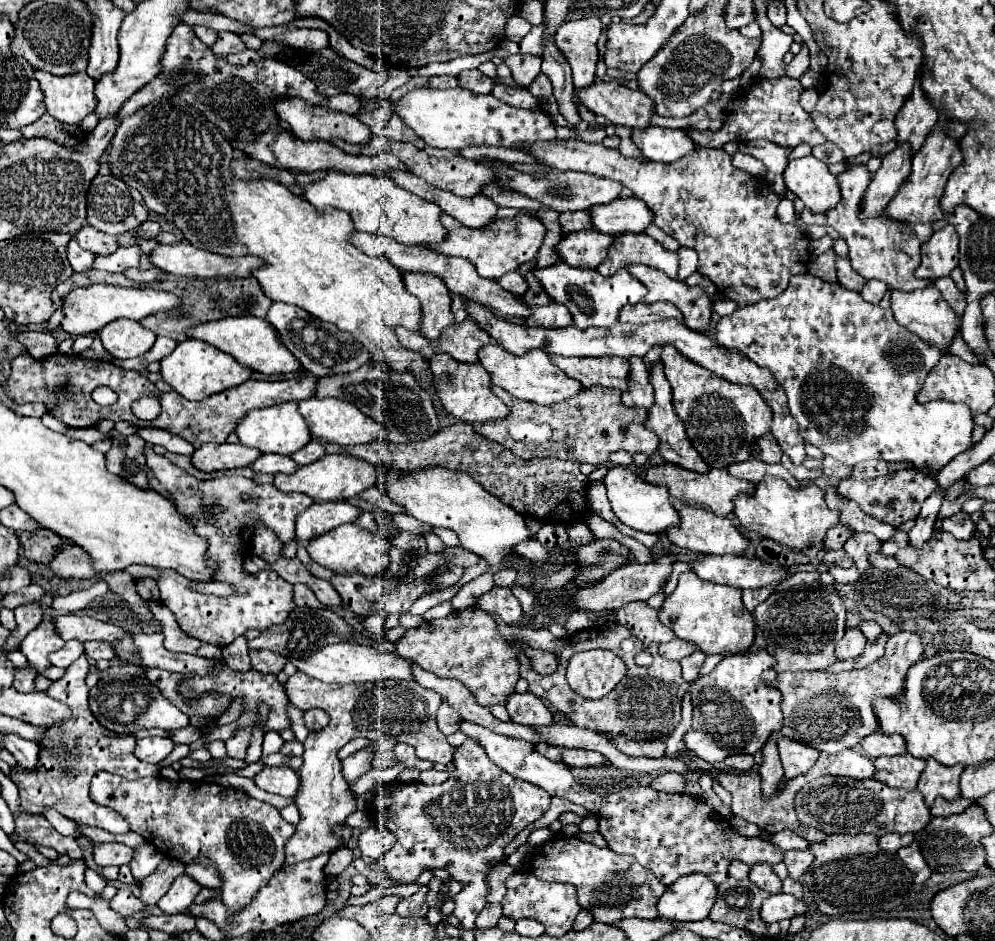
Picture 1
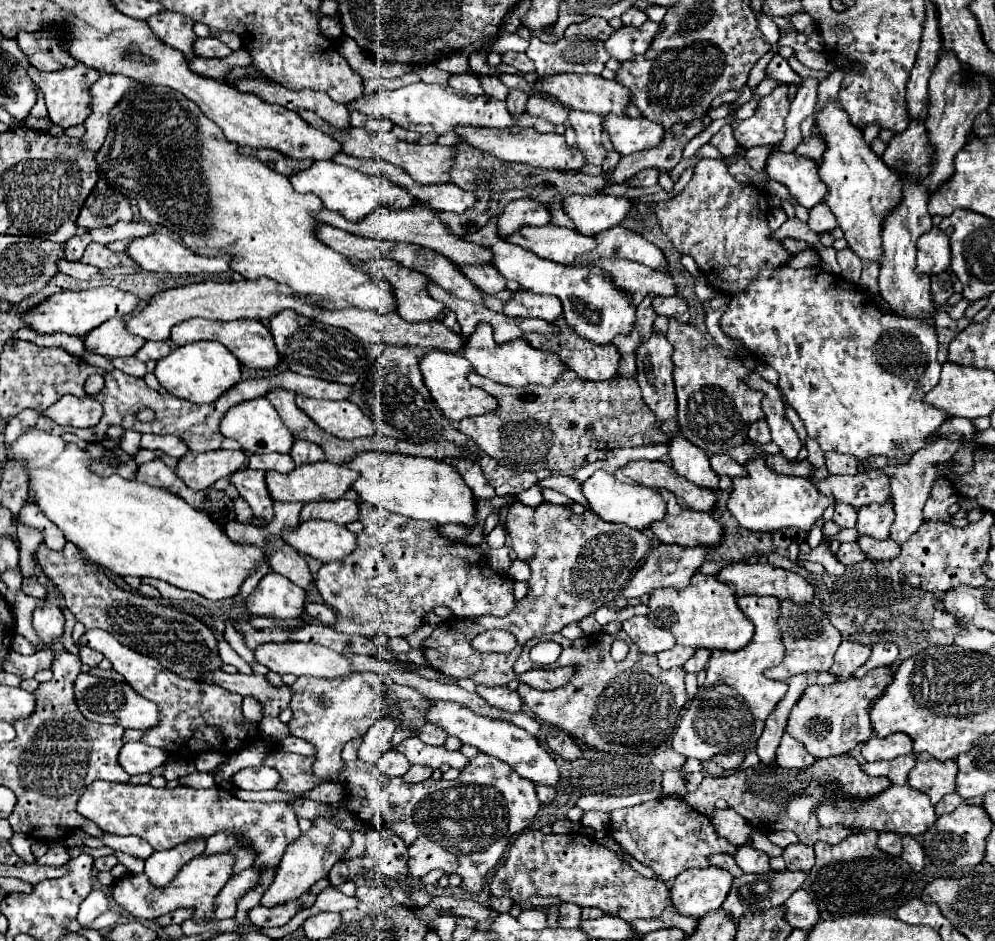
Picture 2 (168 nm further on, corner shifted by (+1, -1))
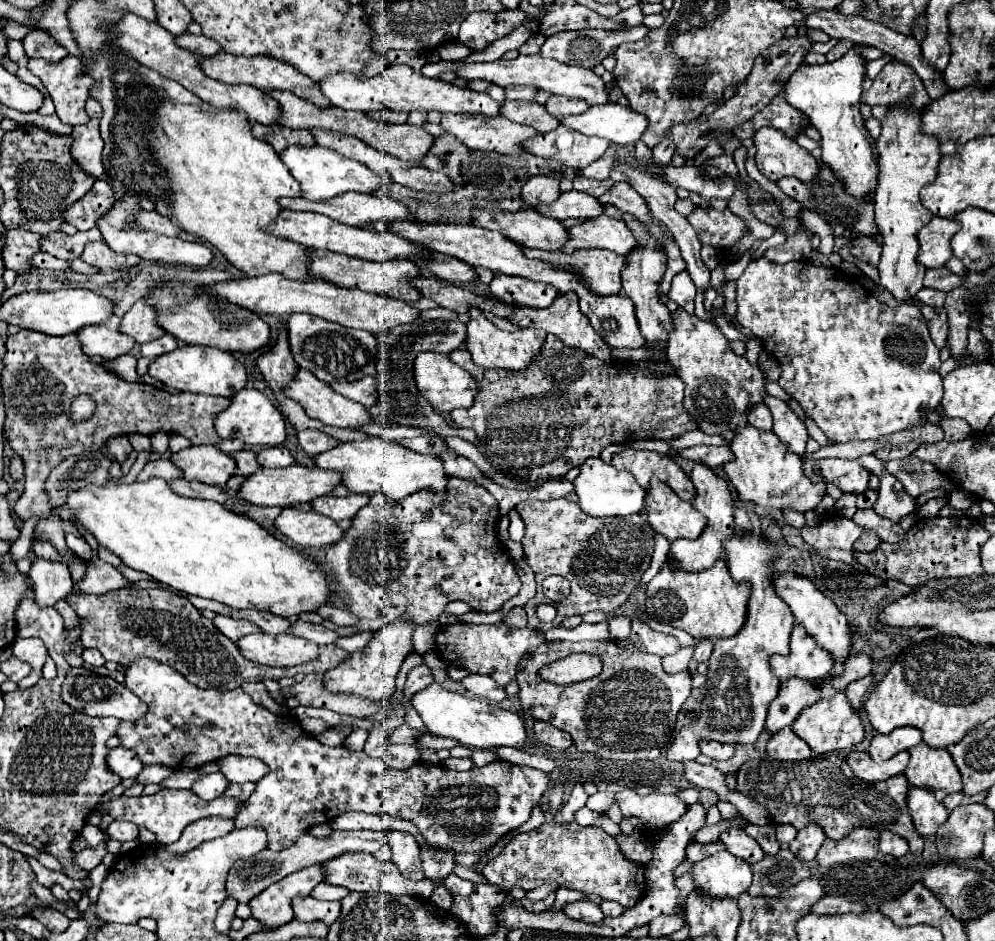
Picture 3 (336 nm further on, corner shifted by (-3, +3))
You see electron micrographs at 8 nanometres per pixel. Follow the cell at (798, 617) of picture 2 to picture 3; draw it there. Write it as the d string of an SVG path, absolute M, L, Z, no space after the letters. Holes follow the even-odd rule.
M796 625L790 637L790 655L774 655L770 667L780 679L822 679L832 671L832 653L820 649L816 639L808 637L808 631L802 625Z

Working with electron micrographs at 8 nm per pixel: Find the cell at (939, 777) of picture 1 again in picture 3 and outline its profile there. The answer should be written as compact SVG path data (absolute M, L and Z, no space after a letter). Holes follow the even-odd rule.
M924 743L910 749L910 763L904 771L906 779L914 787L924 787L942 801L950 793L962 791L962 777L956 769L952 755L946 749L932 749Z

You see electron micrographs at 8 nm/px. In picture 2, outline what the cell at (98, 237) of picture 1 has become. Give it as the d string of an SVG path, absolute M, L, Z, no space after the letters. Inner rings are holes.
M90 243L82 255L82 263L86 265L94 265L98 269L108 269L108 267L114 267L118 261L116 261L116 253L112 253L110 249L106 249L104 245L100 243Z

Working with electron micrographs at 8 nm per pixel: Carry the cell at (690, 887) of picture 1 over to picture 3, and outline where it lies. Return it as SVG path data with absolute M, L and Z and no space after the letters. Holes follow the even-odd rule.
M720 851L712 857L706 857L704 861L694 863L690 873L694 879L694 891L712 899L736 899L752 883L750 865L728 851Z

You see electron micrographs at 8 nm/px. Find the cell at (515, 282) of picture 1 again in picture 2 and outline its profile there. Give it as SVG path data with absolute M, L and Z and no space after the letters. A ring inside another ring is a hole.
M458 265L462 275L468 277L480 291L488 295L496 295L506 287L506 281L492 269L492 265Z

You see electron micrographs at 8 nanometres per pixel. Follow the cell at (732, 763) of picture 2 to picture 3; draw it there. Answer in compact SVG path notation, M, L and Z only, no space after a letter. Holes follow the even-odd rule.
M702 741L700 751L716 761L722 761L722 759L730 759L734 755L736 747L728 745L728 743L718 743L718 741Z

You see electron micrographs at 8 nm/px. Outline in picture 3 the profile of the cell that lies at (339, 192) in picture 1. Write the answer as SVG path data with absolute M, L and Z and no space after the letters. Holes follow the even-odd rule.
M320 145L314 147L288 147L284 153L280 153L280 159L290 169L290 173L300 181L302 195L310 201L328 201L332 197L338 197L340 193L358 191L358 193L378 193L384 187L392 185L392 179L386 175L372 173L372 169L366 169L364 163L346 159L344 155L338 155L336 151L324 149Z

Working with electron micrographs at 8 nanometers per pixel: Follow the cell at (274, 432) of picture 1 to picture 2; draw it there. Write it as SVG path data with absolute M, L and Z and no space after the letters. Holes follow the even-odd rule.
M256 397L252 401L244 401L228 409L228 413L220 421L220 433L228 439L236 439L244 451L252 453L288 453L294 437L280 421L280 415L272 409L272 403L266 397Z

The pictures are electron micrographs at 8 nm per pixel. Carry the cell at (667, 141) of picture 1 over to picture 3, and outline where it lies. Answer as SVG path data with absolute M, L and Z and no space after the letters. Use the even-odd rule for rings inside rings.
M616 103L590 107L586 113L566 117L560 123L584 135L602 137L622 147L628 147L640 141L644 135L644 129L648 129L648 117L644 117L642 113L636 113L630 107L622 107Z

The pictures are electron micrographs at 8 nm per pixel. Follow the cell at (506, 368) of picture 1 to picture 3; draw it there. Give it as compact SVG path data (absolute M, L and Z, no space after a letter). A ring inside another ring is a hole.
M470 309L470 321L468 321L468 337L466 347L472 355L472 361L484 369L506 369L506 371L520 371L528 369L532 365L536 353L544 347L546 333L542 329L518 329L518 331L500 331L494 323L490 323L482 311Z

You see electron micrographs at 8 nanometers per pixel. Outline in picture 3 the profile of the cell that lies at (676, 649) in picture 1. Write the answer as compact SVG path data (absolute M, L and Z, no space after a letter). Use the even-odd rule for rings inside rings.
M680 647L674 655L668 655L662 659L662 665L664 665L664 671L666 673L680 673L680 671L686 671L688 669L688 663L692 659L692 647Z

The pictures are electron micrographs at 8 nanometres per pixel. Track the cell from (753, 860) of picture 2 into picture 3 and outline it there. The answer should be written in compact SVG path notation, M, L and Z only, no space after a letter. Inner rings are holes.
M728 829L720 835L720 841L728 847L732 855L748 861L750 865L756 865L758 861L764 859L762 847L756 843L756 839L746 835L744 829Z

